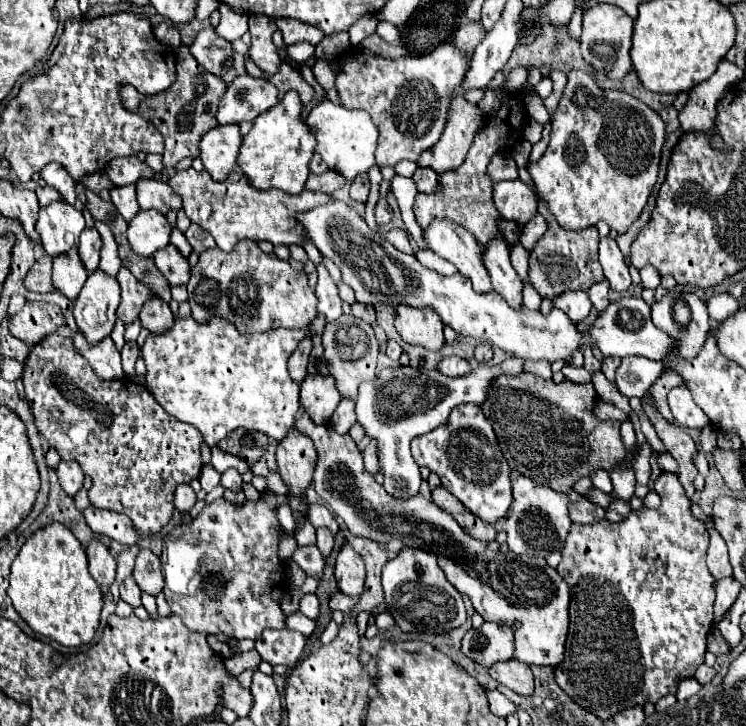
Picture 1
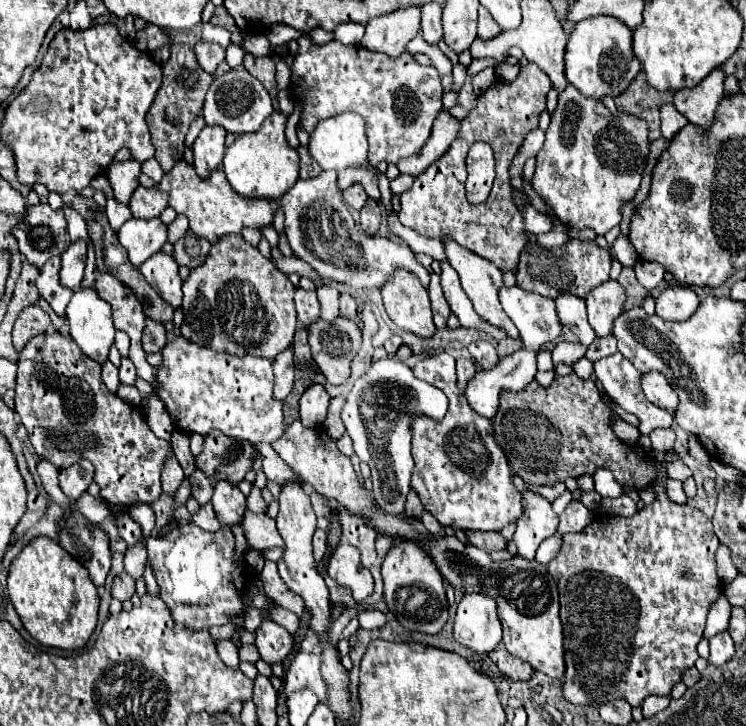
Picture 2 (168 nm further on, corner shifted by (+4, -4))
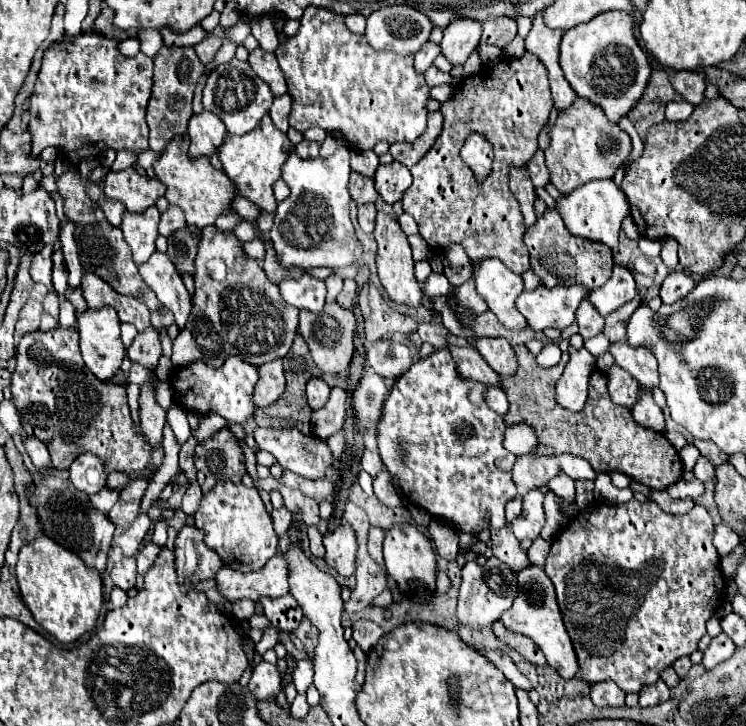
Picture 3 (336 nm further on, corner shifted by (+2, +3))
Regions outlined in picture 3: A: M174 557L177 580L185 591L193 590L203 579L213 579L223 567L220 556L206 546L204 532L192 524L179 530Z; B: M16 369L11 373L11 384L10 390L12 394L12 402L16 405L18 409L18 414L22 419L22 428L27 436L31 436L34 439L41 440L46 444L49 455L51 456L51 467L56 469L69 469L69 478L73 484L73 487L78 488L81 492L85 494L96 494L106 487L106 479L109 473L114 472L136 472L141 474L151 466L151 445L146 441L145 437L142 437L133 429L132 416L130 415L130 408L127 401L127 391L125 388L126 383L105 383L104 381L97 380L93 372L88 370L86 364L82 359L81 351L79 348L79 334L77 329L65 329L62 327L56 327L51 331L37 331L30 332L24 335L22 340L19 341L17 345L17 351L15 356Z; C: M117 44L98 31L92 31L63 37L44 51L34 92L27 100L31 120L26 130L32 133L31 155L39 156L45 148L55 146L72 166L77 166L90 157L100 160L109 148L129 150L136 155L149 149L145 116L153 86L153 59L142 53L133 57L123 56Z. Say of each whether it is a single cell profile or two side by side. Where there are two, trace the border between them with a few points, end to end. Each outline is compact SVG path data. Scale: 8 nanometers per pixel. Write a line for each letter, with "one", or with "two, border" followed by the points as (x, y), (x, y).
A: one
B: two, border (69, 469), (72, 459), (77, 454), (92, 452), (100, 458), (108, 473)
C: one

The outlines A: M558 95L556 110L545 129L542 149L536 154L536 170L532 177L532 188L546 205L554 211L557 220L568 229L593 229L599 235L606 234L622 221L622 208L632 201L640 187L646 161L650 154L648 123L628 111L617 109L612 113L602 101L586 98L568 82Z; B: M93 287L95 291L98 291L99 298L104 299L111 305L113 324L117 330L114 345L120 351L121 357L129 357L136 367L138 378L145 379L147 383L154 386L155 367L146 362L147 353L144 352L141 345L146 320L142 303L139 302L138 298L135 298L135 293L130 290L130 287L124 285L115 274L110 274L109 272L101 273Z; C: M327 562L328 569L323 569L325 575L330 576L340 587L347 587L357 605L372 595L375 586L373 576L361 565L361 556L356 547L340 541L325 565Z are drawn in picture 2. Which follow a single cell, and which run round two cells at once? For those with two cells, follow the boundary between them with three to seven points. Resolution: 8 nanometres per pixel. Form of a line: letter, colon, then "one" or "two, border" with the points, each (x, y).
A: one
B: two, border (117, 330), (122, 330), (129, 341), (128, 356)
C: one

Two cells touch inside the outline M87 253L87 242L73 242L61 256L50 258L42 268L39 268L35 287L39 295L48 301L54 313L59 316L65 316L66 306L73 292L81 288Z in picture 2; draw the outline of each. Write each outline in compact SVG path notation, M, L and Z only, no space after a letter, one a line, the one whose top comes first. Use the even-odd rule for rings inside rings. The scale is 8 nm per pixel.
M83 241L71 243L66 248L66 251L62 252L62 268L60 268L59 272L59 283L62 283L62 286L69 287L73 292L81 288L87 253L87 242Z
M61 256L50 258L42 268L39 268L39 277L35 280L35 287L39 295L48 301L54 313L64 317L73 291L59 283L60 268L62 268Z

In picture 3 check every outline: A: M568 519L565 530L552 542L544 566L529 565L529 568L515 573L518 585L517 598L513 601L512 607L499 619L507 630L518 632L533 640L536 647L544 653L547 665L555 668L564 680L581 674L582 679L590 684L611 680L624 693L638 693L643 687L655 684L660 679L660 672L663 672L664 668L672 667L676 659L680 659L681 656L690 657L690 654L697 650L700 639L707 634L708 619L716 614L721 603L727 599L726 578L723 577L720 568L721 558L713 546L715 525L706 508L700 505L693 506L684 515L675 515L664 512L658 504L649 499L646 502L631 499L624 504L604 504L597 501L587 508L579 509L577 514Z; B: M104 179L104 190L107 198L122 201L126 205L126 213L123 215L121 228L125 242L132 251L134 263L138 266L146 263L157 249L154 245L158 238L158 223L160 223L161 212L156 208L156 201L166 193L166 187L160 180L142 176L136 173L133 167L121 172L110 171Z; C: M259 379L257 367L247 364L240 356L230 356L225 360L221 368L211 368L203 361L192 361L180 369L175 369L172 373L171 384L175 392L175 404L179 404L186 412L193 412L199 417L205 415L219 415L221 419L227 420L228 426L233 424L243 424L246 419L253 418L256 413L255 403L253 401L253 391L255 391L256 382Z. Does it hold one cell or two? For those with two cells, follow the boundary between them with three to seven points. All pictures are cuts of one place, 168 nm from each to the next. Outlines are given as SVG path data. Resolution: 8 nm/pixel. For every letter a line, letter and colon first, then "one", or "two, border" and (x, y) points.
A: two, border (543, 566), (554, 588), (557, 606), (575, 651), (580, 673)
B: two, border (154, 205), (148, 206), (139, 212), (126, 211)
C: one

